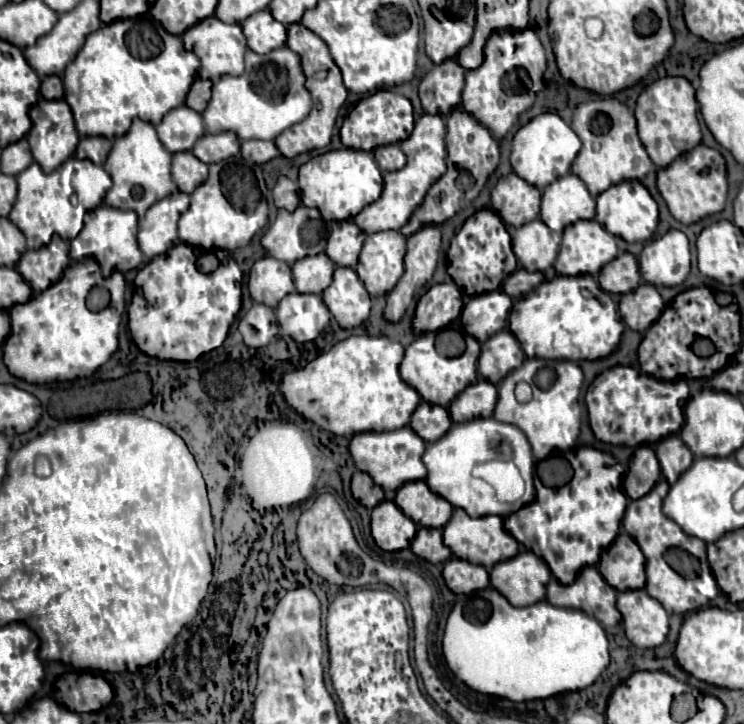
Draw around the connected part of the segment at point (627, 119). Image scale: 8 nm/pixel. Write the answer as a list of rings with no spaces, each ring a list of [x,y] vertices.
[[[614,97],[578,105],[574,109],[572,129],[584,143],[580,155],[576,155],[576,163],[572,163],[572,173],[584,181],[592,197],[598,197],[600,191],[606,191],[608,187],[628,179],[642,181],[644,175],[654,167],[644,151],[644,145],[640,143],[634,113],[630,113],[630,109]]]

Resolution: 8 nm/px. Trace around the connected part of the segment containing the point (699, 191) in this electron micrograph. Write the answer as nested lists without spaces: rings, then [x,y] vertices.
[[[698,145],[690,153],[676,157],[668,167],[658,169],[658,191],[664,197],[670,213],[680,223],[696,223],[706,215],[718,213],[726,203],[726,163],[724,157],[706,145]]]

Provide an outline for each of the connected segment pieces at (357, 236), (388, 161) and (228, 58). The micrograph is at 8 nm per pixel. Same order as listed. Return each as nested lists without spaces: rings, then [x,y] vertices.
[[[334,221],[330,225],[330,237],[326,245],[326,255],[336,263],[344,267],[356,267],[358,253],[362,249],[362,243],[366,239],[366,233],[352,221]]]
[[[396,143],[392,145],[384,145],[384,147],[376,147],[372,151],[378,167],[382,171],[396,171],[396,169],[402,169],[404,163],[406,163],[406,157],[404,153],[400,151],[400,147]]]
[[[214,15],[204,19],[204,23],[198,23],[196,27],[190,27],[182,35],[186,51],[192,51],[202,61],[202,67],[216,79],[222,75],[242,75],[244,73],[244,53],[246,53],[246,37],[242,33],[240,25],[228,25]]]

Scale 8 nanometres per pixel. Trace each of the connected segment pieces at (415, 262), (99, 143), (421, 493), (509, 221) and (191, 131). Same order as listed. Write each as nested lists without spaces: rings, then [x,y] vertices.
[[[424,225],[420,231],[408,237],[408,249],[404,257],[406,271],[396,287],[388,293],[388,303],[384,311],[384,317],[388,321],[398,321],[416,297],[416,293],[426,285],[426,281],[432,279],[438,261],[440,237],[442,233],[436,225]]]
[[[80,137],[76,157],[80,159],[90,159],[96,165],[102,165],[106,161],[106,155],[112,147],[110,139],[104,137]]]
[[[424,481],[404,483],[394,495],[394,503],[420,527],[440,529],[454,511],[454,507],[444,497],[432,493]]]
[[[516,173],[500,177],[492,189],[492,207],[506,227],[520,227],[538,217],[540,191]]]
[[[180,105],[172,109],[168,115],[164,115],[156,131],[158,131],[162,145],[170,153],[178,153],[178,151],[192,149],[196,139],[204,135],[204,123],[202,123],[200,113],[192,111],[186,105]]]

